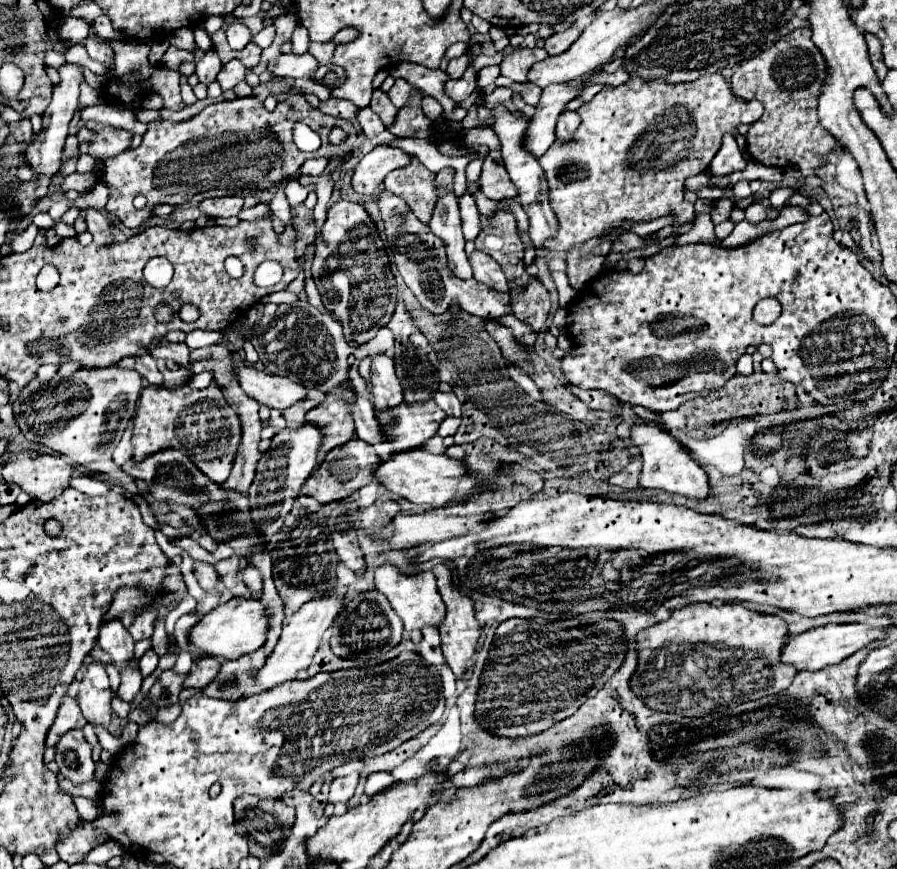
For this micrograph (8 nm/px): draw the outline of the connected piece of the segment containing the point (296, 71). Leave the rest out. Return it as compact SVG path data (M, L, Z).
M288 53L288 55L278 55L278 57L270 59L266 69L276 79L280 79L280 77L298 79L298 77L310 77L310 73L314 73L318 69L318 61L310 53L304 53L304 55Z

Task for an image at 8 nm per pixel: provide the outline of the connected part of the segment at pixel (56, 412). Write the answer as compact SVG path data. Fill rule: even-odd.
M118 365L80 369L72 377L48 385L38 379L30 381L12 403L12 409L16 423L28 441L50 447L52 451L70 457L74 465L82 465L92 473L110 475L118 469L112 461L112 451L136 411L140 391L142 377L134 369L122 369Z

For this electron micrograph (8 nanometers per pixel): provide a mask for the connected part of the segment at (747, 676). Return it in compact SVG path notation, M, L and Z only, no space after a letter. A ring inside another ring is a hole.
M710 603L686 605L676 609L670 619L648 627L638 635L638 669L632 677L632 691L650 709L680 713L686 717L702 717L726 711L738 703L756 701L752 689L776 689L776 685L780 685L784 691L792 685L792 677L796 677L796 669L780 661L780 645L786 643L786 635L788 625L784 619L748 610L738 603L726 603L722 607ZM780 669L784 669L788 677L780 677Z

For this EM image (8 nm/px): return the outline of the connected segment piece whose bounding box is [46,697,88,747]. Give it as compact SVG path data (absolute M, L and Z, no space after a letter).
M62 697L58 715L56 715L52 727L50 727L48 733L46 733L46 747L56 745L58 739L60 739L66 731L82 729L86 723L88 723L88 721L86 721L86 717L82 715L82 711L80 711L76 699L72 699L72 697Z

